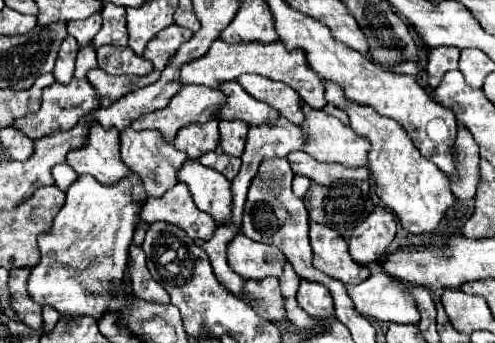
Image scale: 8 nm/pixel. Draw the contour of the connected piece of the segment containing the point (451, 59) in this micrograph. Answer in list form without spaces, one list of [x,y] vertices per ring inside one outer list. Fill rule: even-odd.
[[[439,46],[437,50],[429,52],[429,64],[427,64],[427,74],[429,74],[429,86],[435,88],[437,82],[441,82],[441,76],[445,70],[455,70],[459,60],[459,50],[449,48],[449,46]]]

